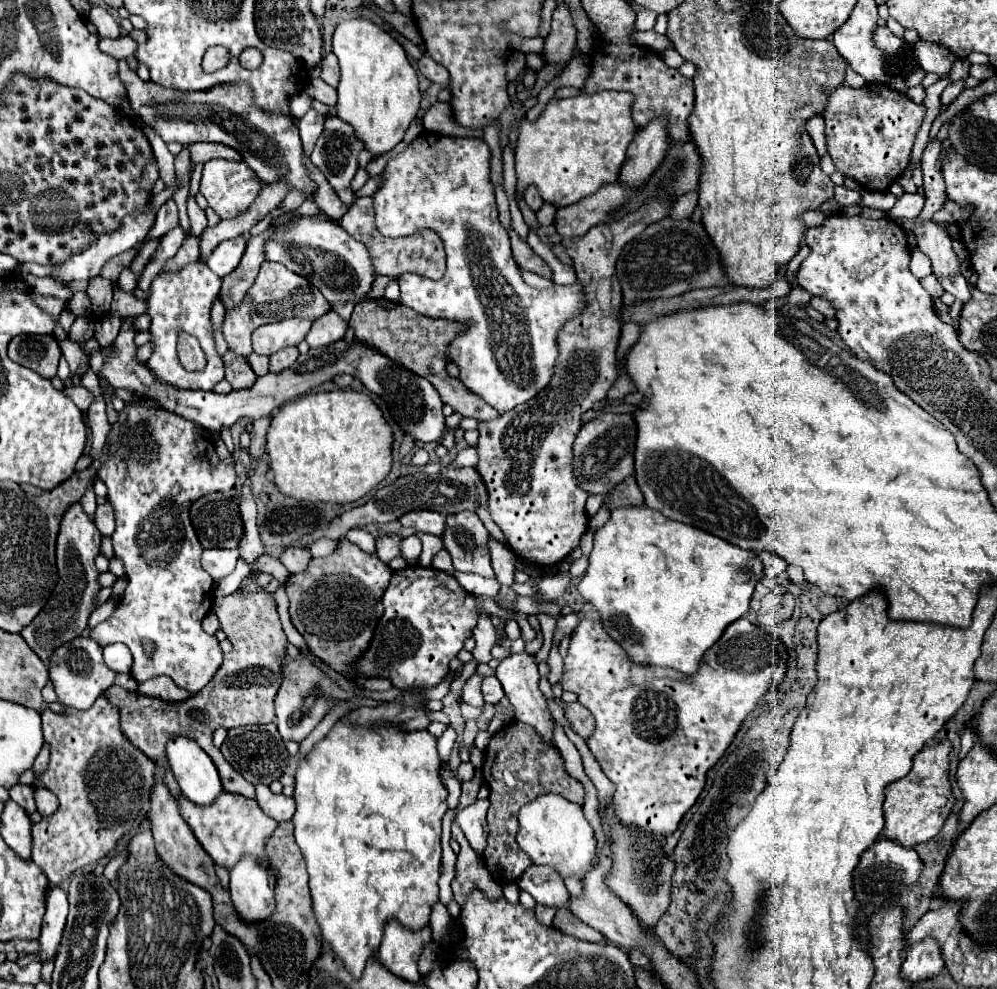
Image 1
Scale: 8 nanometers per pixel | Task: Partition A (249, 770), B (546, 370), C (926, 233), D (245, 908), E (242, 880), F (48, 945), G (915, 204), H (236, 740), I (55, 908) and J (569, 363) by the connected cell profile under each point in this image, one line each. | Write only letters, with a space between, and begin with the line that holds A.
A H
B
C
D E
F I
G
J

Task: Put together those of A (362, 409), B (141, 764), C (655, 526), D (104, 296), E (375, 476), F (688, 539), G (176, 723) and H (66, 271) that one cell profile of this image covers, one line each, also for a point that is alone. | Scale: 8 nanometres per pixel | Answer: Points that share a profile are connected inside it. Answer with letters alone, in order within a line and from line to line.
A E
B
C F
D
G
H

